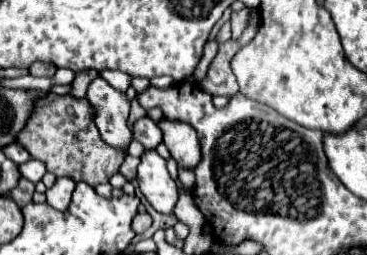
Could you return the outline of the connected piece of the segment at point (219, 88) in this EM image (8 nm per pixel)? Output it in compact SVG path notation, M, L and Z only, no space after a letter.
M227 40L219 46L217 56L213 58L205 80L201 80L201 88L211 94L211 96L235 96L239 86L235 80L235 74L231 70L231 58L237 54L237 50L241 50L243 46L239 44L239 40Z

